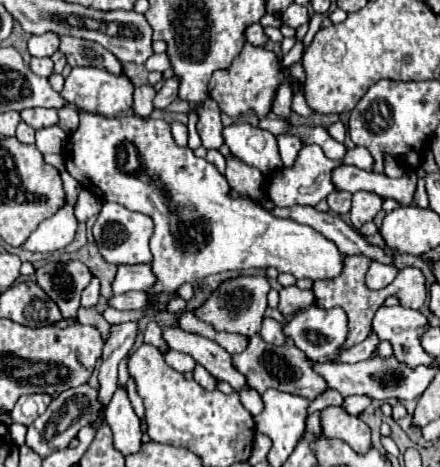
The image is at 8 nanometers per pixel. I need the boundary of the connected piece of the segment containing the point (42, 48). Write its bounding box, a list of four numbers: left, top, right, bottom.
[28,32,60,56]

